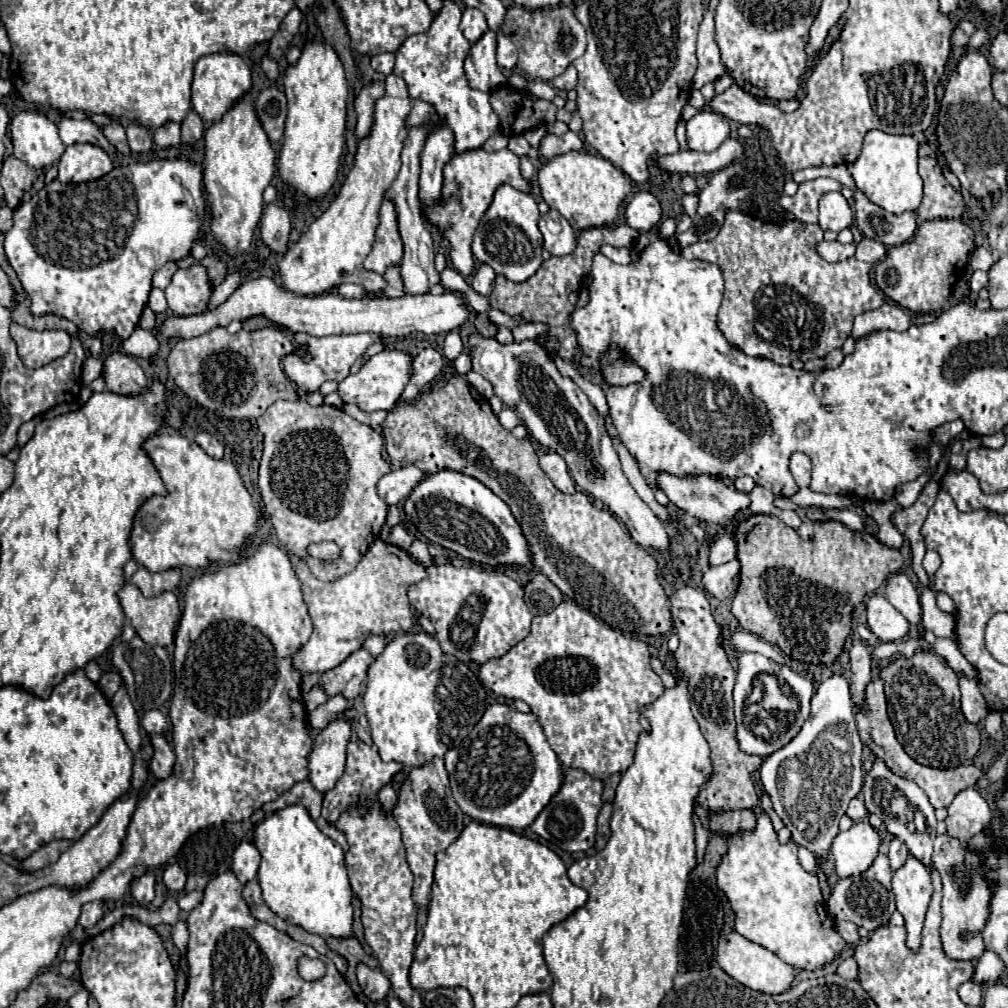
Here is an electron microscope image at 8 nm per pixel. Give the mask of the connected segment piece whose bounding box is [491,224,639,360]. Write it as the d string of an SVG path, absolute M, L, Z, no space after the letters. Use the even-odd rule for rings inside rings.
M619 224L613 228L603 226L603 228L583 230L577 240L577 250L571 256L553 256L551 260L545 260L541 264L541 268L529 280L517 284L499 274L495 278L495 288L491 292L491 306L505 314L511 314L511 316L523 316L529 322L547 322L549 324L547 334L555 334L561 340L559 356L563 360L571 360L579 352L579 342L577 342L577 334L571 328L569 320L571 320L571 314L577 304L579 284L585 278L585 274L589 274L593 256L599 252L599 248L603 244L611 244L613 248L631 248L637 242L637 238L639 238L639 232L627 224ZM569 296L573 296L573 302Z

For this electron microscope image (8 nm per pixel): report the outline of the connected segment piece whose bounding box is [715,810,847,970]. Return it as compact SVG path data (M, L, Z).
M765 810L757 812L757 824L753 830L739 830L727 836L727 852L721 856L715 876L717 886L725 892L731 910L735 912L735 930L747 940L771 950L795 970L821 970L847 946L847 942L835 932L833 918L827 914L817 874L807 872L799 864L797 844L793 840L785 844L779 842L771 818Z

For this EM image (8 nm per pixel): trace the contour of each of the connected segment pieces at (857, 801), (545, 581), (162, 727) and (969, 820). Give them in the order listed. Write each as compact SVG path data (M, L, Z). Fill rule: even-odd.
M859 794L859 796L855 796L851 802L849 802L849 808L847 808L847 816L851 818L851 820L861 820L861 818L865 818L869 812L867 812L867 808L865 808L865 804L863 804L863 796Z
M543 572L533 574L533 578L525 586L525 602L535 616L551 612L553 608L559 606L561 600L563 600L563 594Z
M149 710L141 718L141 726L147 730L147 734L161 734L161 736L165 736L169 732L169 722L159 710Z
M975 788L961 790L947 810L947 832L959 840L969 840L975 834L983 832L993 818L989 804Z

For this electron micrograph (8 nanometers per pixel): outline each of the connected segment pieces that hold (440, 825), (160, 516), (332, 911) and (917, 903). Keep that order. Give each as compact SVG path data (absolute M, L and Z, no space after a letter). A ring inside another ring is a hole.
M435 758L431 764L423 768L413 768L399 790L399 802L393 808L393 816L401 828L403 844L407 848L407 864L415 876L413 884L413 902L417 908L427 908L431 884L433 884L433 868L435 854L453 844L465 828L465 814L457 806L451 788L445 764L441 758Z
M159 432L145 442L145 450L165 482L167 496L153 496L139 508L129 542L133 560L151 572L238 563L241 548L257 534L259 510L237 466L211 458L181 434Z
M291 804L271 816L267 816L263 822L257 824L253 832L253 844L261 854L259 864L259 884L263 888L263 900L265 904L283 920L289 924L301 926L307 932L319 934L323 938L335 936L351 936L353 934L353 906L351 906L351 884L347 876L345 856L343 848L327 838L311 820L309 812L301 804Z
M909 856L907 862L893 874L893 892L897 898L897 910L905 918L907 946L913 950L919 948L919 936L925 912L933 894L929 872L931 870L921 860Z

